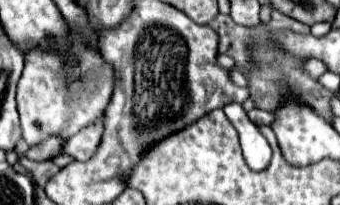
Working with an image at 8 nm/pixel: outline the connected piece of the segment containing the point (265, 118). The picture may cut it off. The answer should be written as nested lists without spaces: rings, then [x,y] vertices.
[[[251,109],[249,113],[249,119],[253,121],[253,123],[257,123],[257,125],[269,125],[271,121],[273,121],[273,117],[271,117],[271,111],[261,111],[261,109]]]

